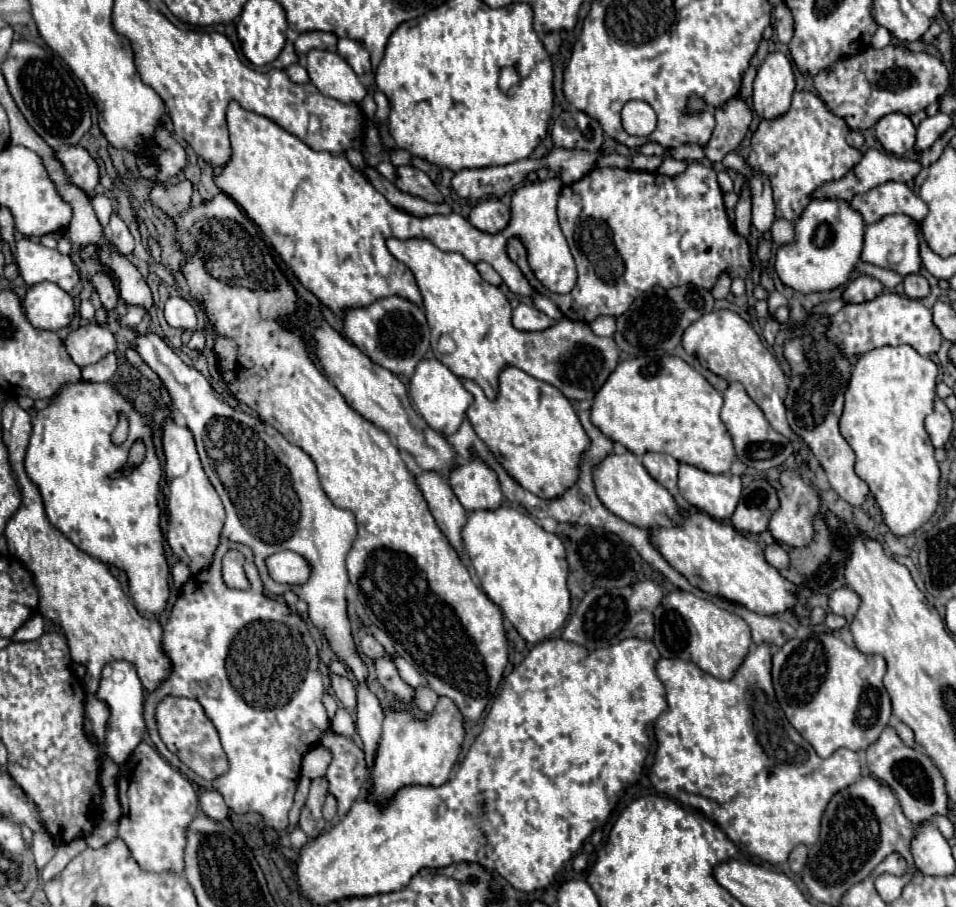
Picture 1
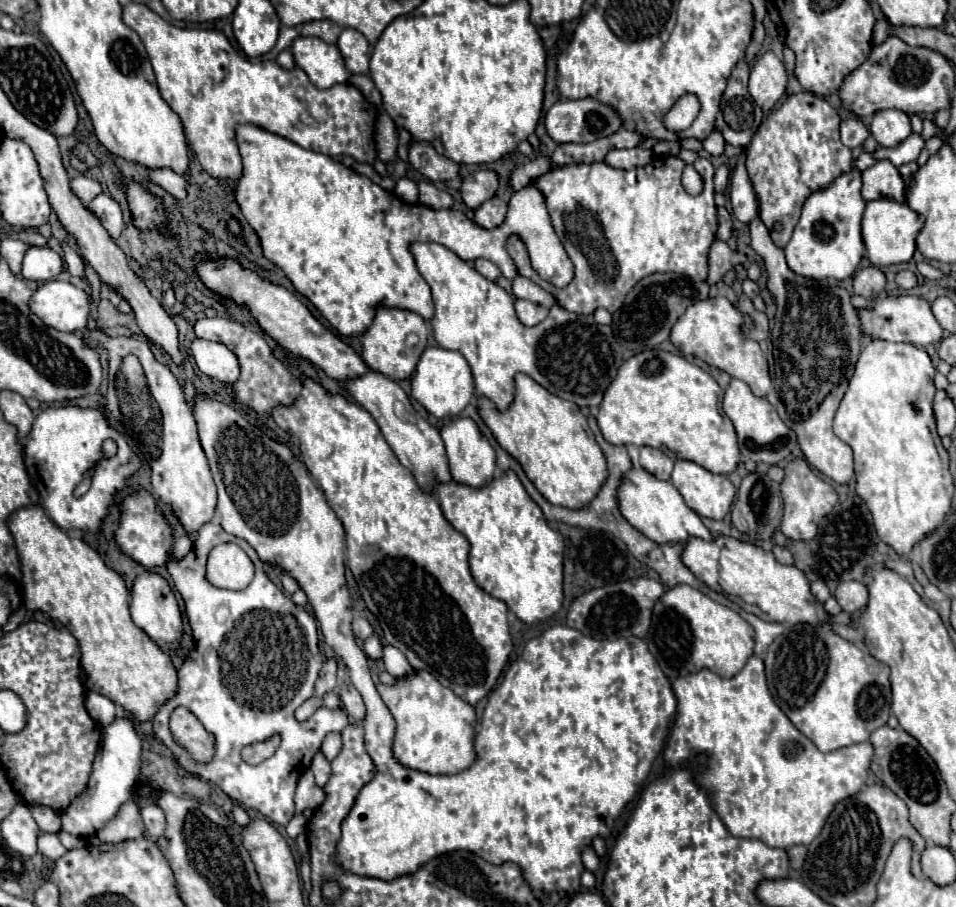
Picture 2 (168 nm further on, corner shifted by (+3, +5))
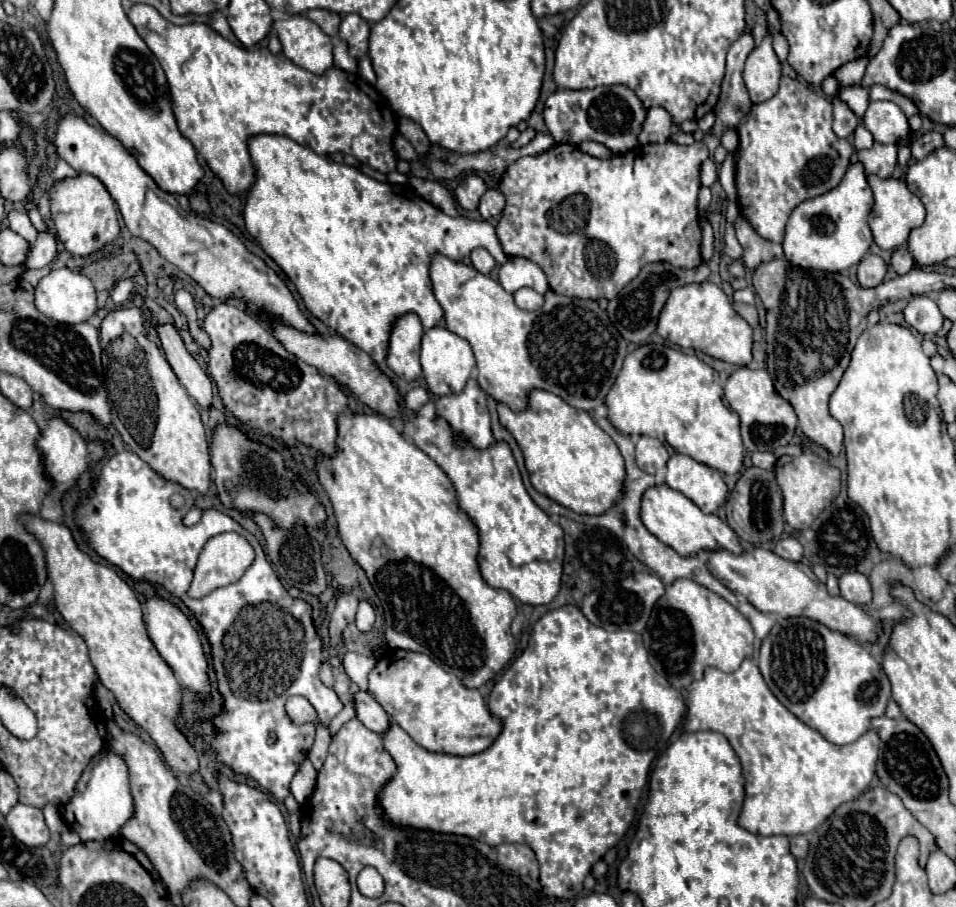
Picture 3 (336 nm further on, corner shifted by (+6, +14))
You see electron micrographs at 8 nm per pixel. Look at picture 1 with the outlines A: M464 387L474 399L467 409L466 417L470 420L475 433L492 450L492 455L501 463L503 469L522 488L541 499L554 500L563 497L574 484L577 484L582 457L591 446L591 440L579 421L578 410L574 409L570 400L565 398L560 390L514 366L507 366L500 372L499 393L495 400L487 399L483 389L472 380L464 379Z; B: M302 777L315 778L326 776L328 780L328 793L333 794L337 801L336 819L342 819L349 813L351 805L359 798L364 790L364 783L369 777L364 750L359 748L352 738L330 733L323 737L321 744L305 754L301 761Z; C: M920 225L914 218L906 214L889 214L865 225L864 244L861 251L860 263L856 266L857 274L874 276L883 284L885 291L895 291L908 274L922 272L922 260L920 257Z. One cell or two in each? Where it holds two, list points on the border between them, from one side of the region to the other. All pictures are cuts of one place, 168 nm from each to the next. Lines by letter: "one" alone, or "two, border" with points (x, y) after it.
A: one
B: two, border (319, 745), (326, 748), (331, 755), (331, 760), (326, 768), (326, 775)
C: two, border (861, 262), (893, 269), (906, 276)

